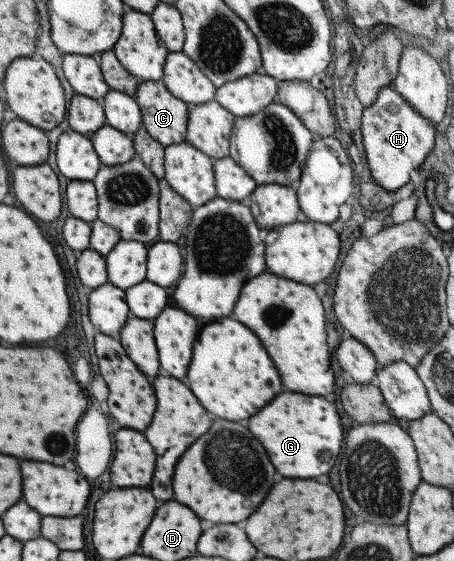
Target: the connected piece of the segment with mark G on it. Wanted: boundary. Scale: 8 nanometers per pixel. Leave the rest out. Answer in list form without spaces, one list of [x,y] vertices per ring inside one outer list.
[[[280,393],[248,419],[248,429],[262,443],[270,463],[282,477],[310,479],[328,473],[340,453],[342,427],[338,415],[340,413],[334,411],[334,405],[322,397]]]

